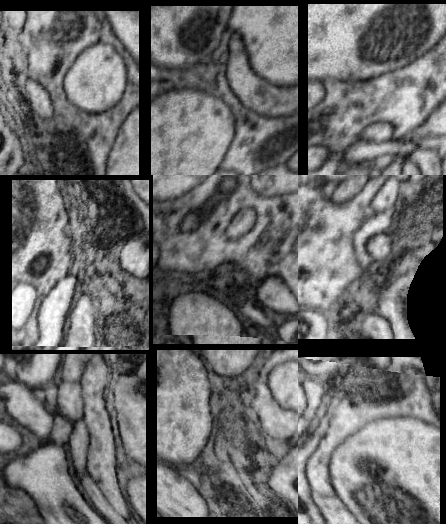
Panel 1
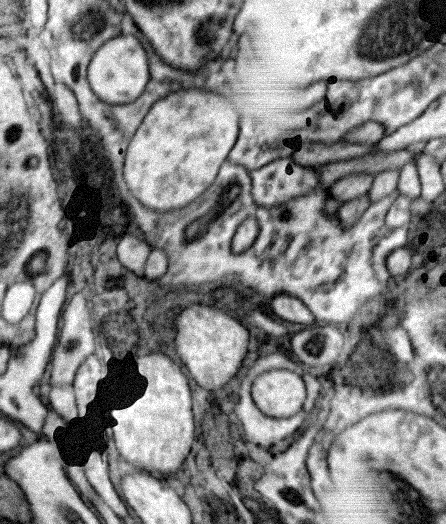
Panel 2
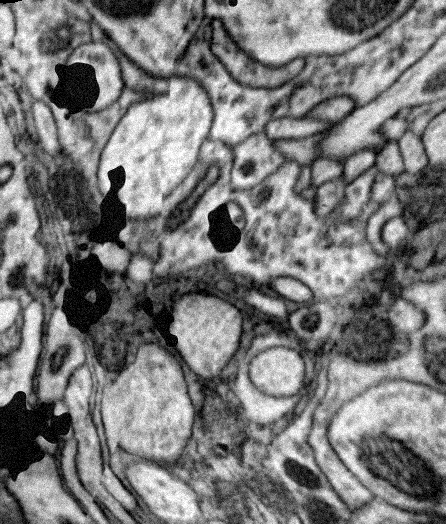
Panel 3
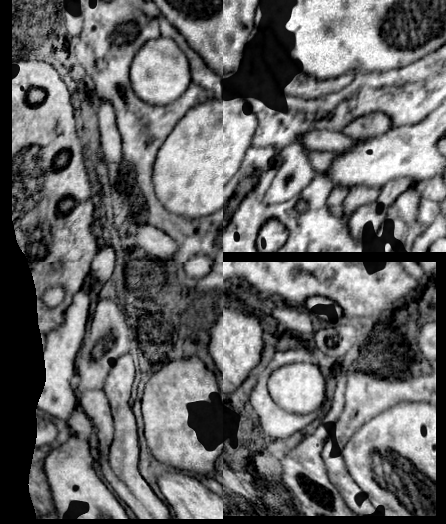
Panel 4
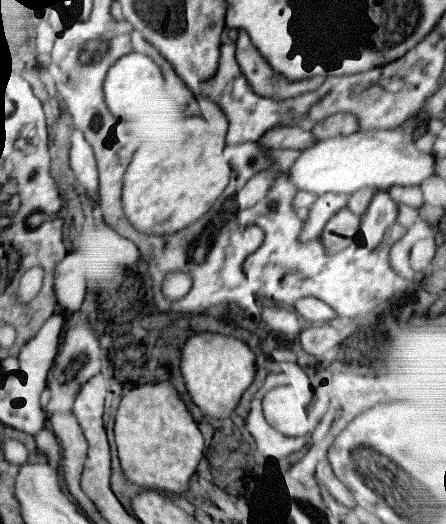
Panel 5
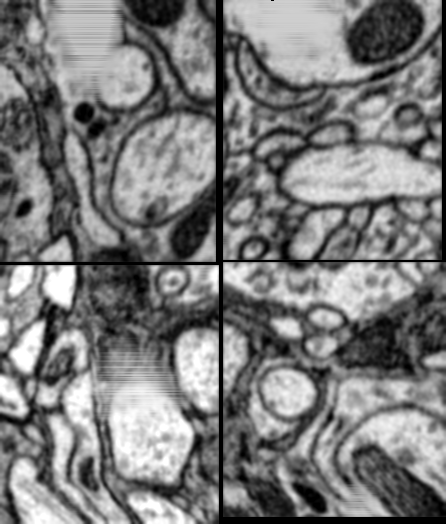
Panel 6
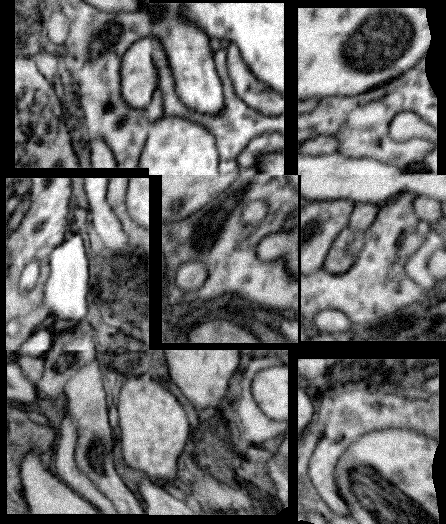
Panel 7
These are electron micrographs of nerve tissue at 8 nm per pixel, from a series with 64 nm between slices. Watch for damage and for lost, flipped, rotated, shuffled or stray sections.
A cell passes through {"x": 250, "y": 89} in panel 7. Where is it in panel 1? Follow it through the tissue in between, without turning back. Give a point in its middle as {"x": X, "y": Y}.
{"x": 266, "y": 99}

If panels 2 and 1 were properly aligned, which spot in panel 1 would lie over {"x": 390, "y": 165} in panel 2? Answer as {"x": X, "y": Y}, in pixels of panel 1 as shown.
{"x": 390, "y": 168}

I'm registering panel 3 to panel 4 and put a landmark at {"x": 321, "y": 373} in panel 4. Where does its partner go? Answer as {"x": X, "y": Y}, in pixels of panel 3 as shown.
{"x": 303, "y": 357}

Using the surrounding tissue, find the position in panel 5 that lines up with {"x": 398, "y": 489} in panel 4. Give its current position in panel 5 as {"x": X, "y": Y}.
{"x": 381, "y": 487}

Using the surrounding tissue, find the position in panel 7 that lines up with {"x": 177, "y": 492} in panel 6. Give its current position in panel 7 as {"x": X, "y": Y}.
{"x": 171, "y": 480}

